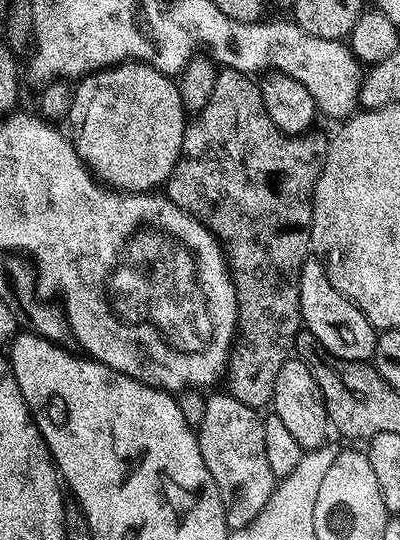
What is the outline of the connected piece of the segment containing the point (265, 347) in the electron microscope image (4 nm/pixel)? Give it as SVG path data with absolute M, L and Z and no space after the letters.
M222 68L215 79L215 91L211 94L211 99L207 99L207 107L199 111L186 124L183 135L183 147L175 167L171 171L169 180L165 182L164 192L176 203L182 205L186 211L198 217L204 225L217 236L217 240L222 246L227 247L227 263L233 274L233 285L237 288L237 336L233 344L233 352L230 354L227 366L227 391L239 403L247 403L247 407L261 411L272 402L275 391L275 375L279 375L279 367L290 360L293 353L293 340L297 338L298 331L303 327L301 320L301 300L299 299L299 279L301 278L301 268L303 263L310 260L311 246L311 223L313 222L313 192L315 183L323 171L325 156L329 150L329 141L321 138L317 131L310 131L304 135L290 135L279 131L275 123L271 123L271 115L267 115L267 107L263 103L261 86L248 73L240 73L234 69Z

